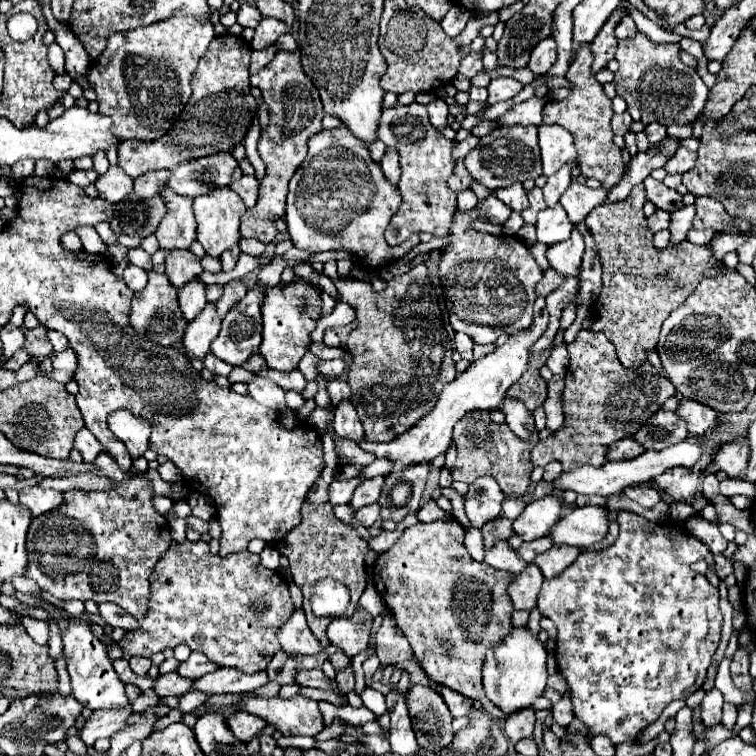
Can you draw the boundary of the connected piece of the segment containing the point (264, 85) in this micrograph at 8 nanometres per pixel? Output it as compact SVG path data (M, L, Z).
M277 52L275 58L251 76L251 84L263 92L263 100L269 110L269 124L259 138L259 154L267 166L265 178L259 182L257 206L249 208L241 218L241 238L257 238L263 244L271 244L277 238L275 220L285 214L287 184L299 164L307 156L307 140L315 132L321 132L323 108L317 88L305 76L299 60L299 52Z

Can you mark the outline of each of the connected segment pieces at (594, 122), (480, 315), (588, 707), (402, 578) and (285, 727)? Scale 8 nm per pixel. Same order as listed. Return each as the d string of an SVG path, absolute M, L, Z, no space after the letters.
M585 44L585 46L581 46L575 62L571 64L571 68L567 72L567 80L573 84L569 98L565 98L561 102L549 102L543 112L543 124L557 124L557 126L567 128L575 138L575 148L579 152L577 166L579 166L581 176L595 178L601 182L601 188L611 190L623 178L625 164L621 158L621 150L613 144L611 100L603 92L603 86L591 74L591 62L593 62L591 48L589 48L589 44Z
M491 194L471 212L457 212L449 246L445 246L439 264L449 322L453 330L469 334L475 344L493 344L501 334L527 330L533 322L535 284L543 278L543 270L521 240L491 236L469 228L473 220L483 220L485 214L493 224L503 224L511 210Z
M627 510L617 514L617 522L619 538L609 548L581 552L565 572L543 582L537 600L539 612L557 626L555 660L571 686L575 716L589 726L591 736L605 734L613 744L635 742L667 704L685 700L701 688L723 624L717 588L691 570L691 564L709 552L707 544L683 526L649 522Z
M457 520L449 522L431 522L423 524L417 522L415 526L407 528L403 536L383 554L377 556L375 562L375 588L381 594L385 606L393 612L397 626L403 634L411 640L411 648L417 656L417 662L423 660L423 670L427 676L441 686L461 692L467 698L481 702L483 710L497 720L505 720L507 716L485 696L481 684L481 666L485 660L485 652L493 648L497 640L503 640L511 630L509 616L513 612L513 604L507 596L507 586L513 580L513 574L505 570L495 570L483 562L475 562L467 548L463 546L465 530L459 526Z
M301 694L283 700L251 696L233 704L235 712L251 712L261 716L265 722L275 726L283 736L315 736L323 730L323 714L315 700L303 698Z

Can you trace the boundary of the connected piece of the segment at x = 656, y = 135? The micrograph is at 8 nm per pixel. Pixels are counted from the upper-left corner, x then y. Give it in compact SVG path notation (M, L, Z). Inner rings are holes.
M657 122L647 124L643 132L647 134L649 144L657 144L657 142L661 142L661 140L667 136L667 134L665 134L665 126L663 126L663 124L657 124Z

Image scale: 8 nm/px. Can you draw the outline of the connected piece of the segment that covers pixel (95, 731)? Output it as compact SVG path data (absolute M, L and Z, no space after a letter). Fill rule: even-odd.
M131 704L119 710L97 710L91 712L85 718L85 726L79 730L79 738L87 744L93 746L95 740L99 738L109 738L111 734L115 734L117 730L121 730L125 726L125 720L131 714Z

